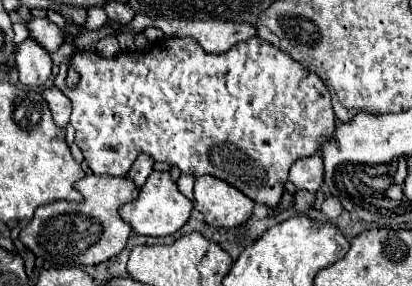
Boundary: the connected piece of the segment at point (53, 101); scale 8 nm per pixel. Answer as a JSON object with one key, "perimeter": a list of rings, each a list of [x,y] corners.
{"perimeter":[[[50,87],[44,91],[44,99],[52,111],[52,119],[58,127],[66,127],[68,125],[68,117],[70,117],[70,99],[56,87]]]}

